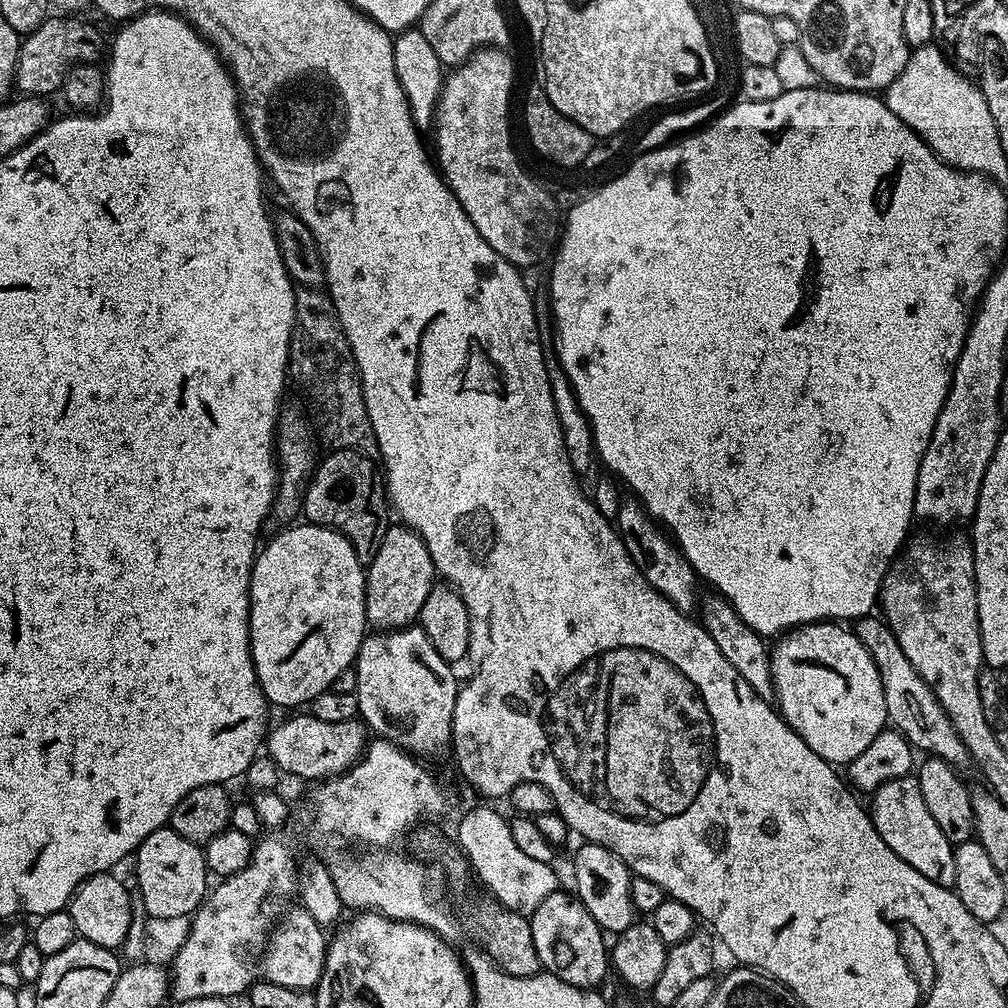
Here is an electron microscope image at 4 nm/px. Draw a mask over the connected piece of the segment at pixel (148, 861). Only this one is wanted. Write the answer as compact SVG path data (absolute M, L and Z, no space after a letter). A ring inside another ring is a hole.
M165 826L154 830L145 838L140 847L134 853L136 860L136 884L140 887L140 900L144 903L144 908L149 917L156 918L177 918L179 915L191 917L196 909L205 900L205 895L209 891L210 873L208 864L204 860L204 849L199 844L190 842L182 838L170 826Z

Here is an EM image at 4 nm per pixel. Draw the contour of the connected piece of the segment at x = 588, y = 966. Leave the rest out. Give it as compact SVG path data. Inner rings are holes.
M555 892L544 899L529 915L528 921L541 967L560 981L585 990L595 989L610 972L610 952L604 948L605 933L575 898L566 899Z

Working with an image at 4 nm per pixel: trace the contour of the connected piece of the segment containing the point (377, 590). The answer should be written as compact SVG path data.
M392 528L379 537L364 578L364 614L376 630L399 630L419 617L423 603L432 596L434 569L428 547L413 529Z

